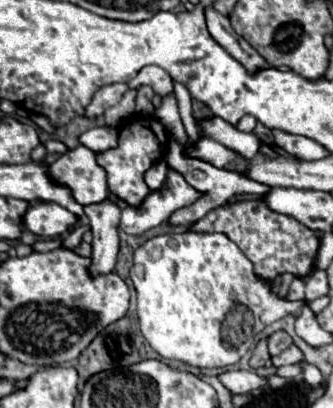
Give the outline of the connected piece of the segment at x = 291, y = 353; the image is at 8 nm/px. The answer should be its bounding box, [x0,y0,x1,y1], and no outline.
[272,344,304,368]

